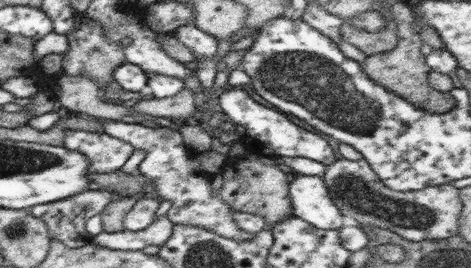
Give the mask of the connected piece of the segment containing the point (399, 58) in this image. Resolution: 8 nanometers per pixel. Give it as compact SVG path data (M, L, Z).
M420 36L396 37L398 38L397 44L390 51L366 55L364 61L360 64L364 75L389 92L393 92L395 96L401 97L401 100L409 102L415 108L421 108L421 110L427 110L427 112L433 112L433 114L449 112L455 106L453 98L449 96L448 92L441 93L428 84L430 70L419 51L423 43Z

